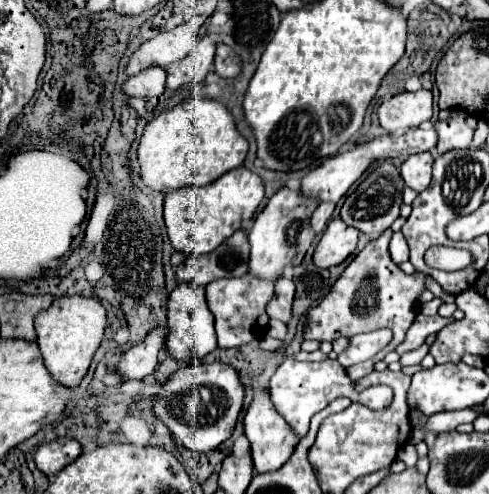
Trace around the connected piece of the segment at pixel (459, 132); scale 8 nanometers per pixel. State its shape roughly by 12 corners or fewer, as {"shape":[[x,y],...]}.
{"shape":[[453,109],[449,119],[437,119],[437,153],[467,149],[473,129],[469,113]]}

